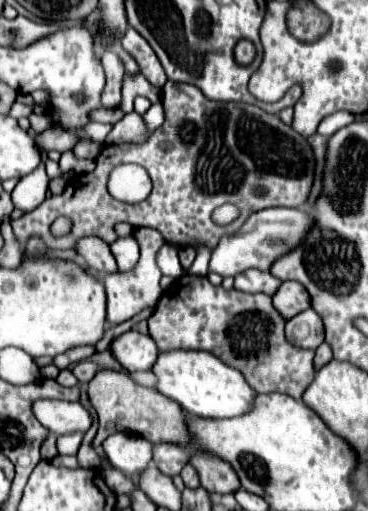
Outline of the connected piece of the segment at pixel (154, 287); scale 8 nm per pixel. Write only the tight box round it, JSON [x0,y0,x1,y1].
[100,228,164,326]

